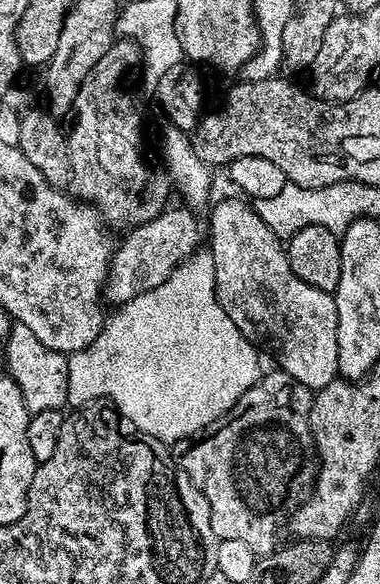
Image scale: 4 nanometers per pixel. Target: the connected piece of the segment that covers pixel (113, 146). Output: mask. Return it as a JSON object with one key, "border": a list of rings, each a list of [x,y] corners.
{"border":[[[136,40],[114,44],[78,88],[71,112],[73,126],[67,129],[71,155],[68,192],[78,202],[92,207],[113,231],[151,223],[167,207],[163,194],[149,190],[149,169],[144,165],[144,155],[137,153],[141,149],[137,142],[141,137],[141,109],[125,90],[129,72],[141,64],[142,47]]]}

